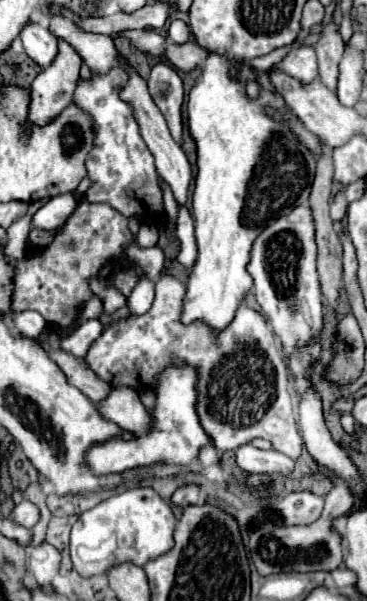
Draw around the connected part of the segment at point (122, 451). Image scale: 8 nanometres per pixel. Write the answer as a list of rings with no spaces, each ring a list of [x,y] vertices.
[[[172,367],[156,377],[156,407],[152,409],[152,431],[148,435],[136,437],[132,441],[112,439],[102,445],[94,445],[86,453],[86,463],[94,475],[122,473],[132,467],[146,467],[152,463],[170,465],[190,465],[196,461],[200,447],[208,445],[200,419],[196,415],[196,369],[192,367]]]

